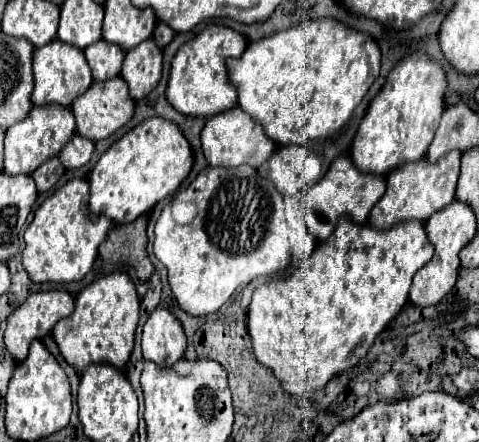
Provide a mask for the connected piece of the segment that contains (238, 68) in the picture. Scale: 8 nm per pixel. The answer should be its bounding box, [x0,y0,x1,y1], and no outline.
[226,19,380,145]

